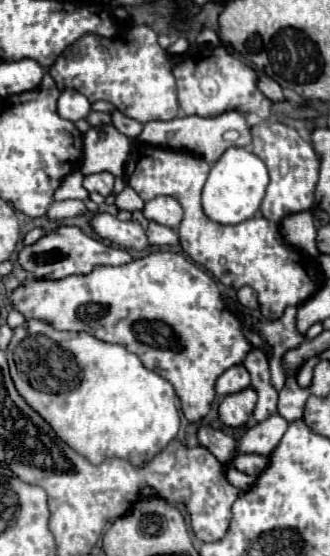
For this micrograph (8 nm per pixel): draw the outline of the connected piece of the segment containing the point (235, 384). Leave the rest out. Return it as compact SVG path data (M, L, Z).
M237 364L235 368L227 368L227 372L223 372L223 376L219 376L219 380L215 382L215 390L219 396L225 396L225 394L241 392L249 384L251 384L251 376L249 376L247 368Z

